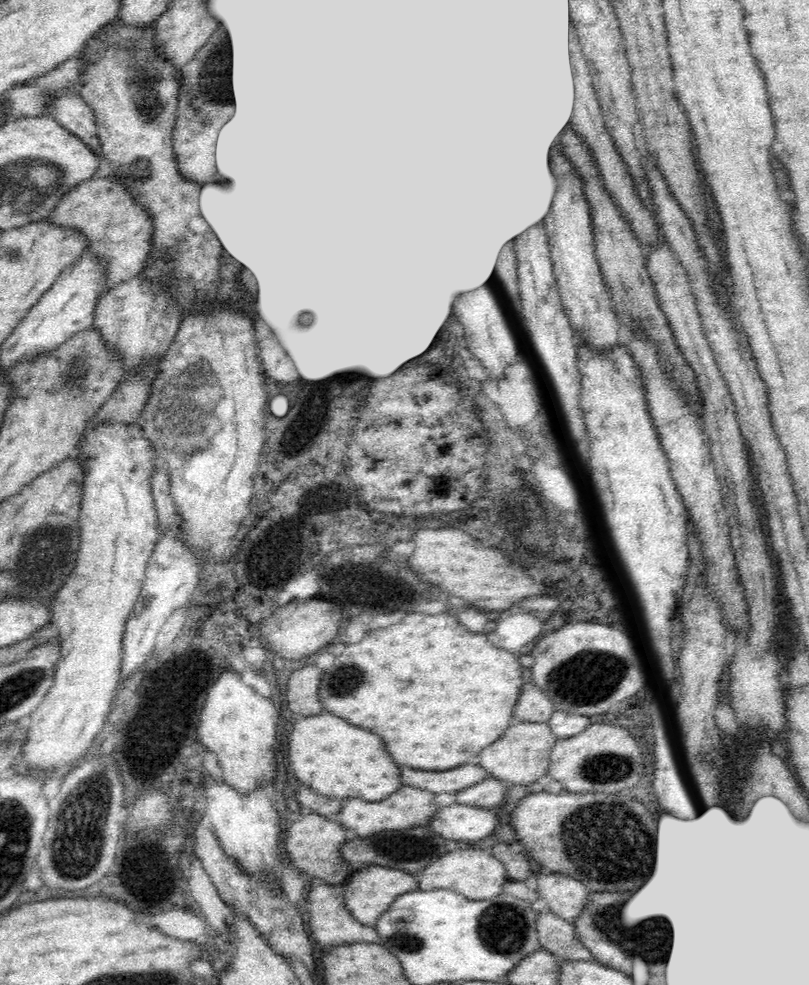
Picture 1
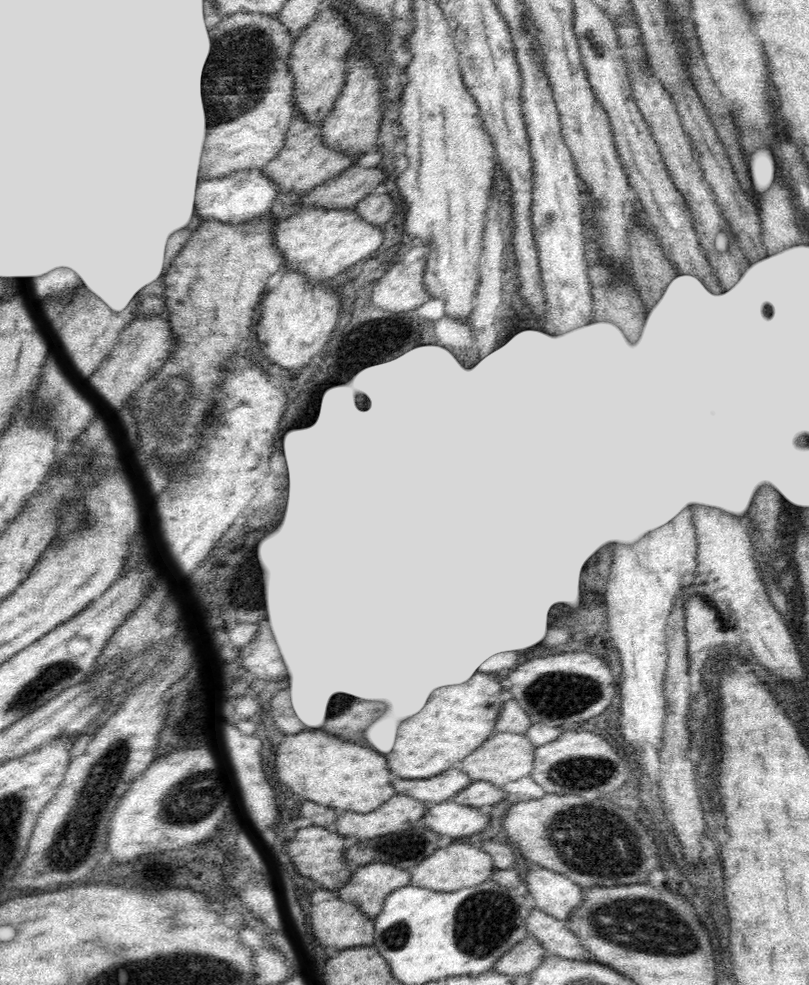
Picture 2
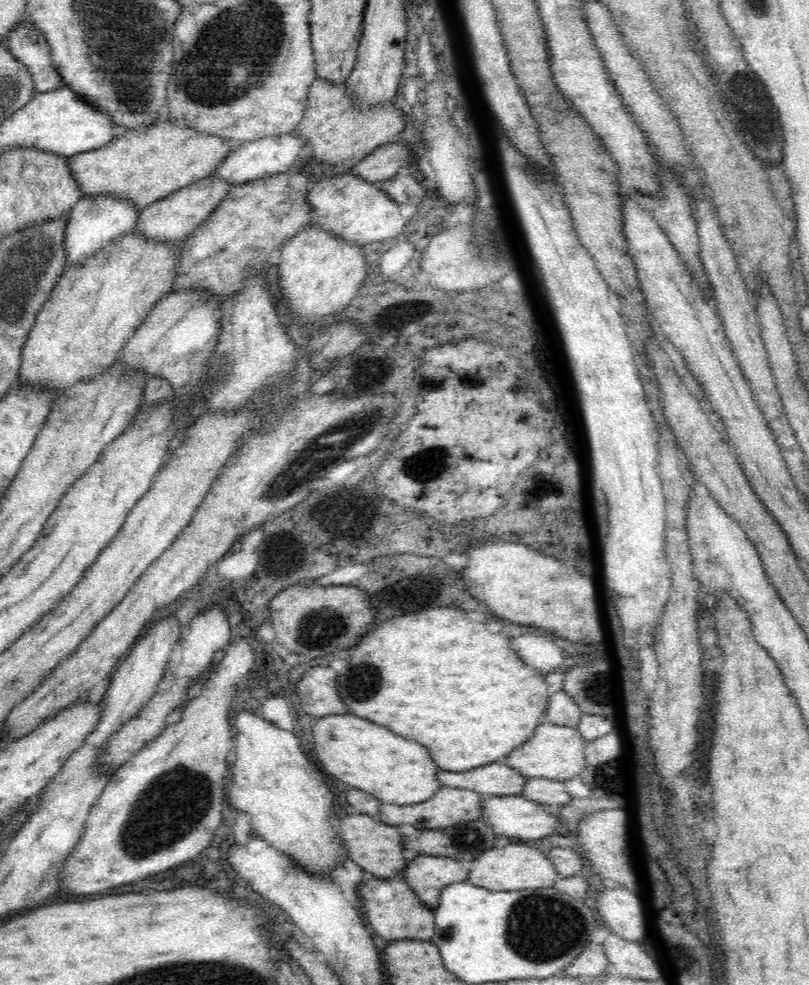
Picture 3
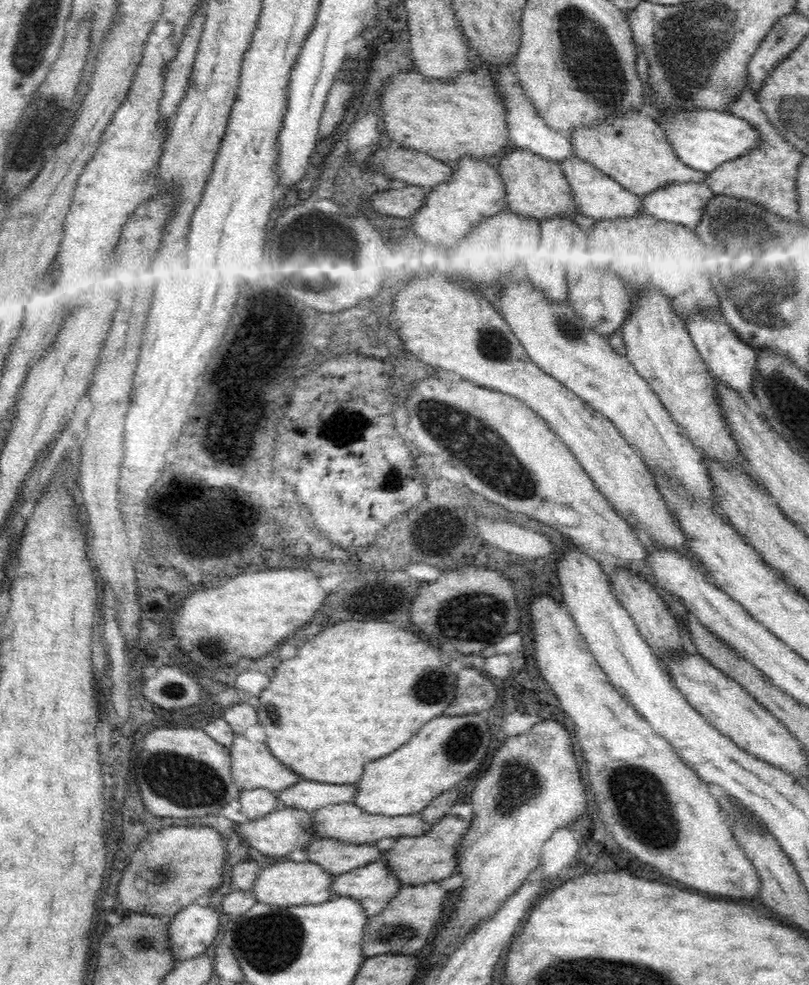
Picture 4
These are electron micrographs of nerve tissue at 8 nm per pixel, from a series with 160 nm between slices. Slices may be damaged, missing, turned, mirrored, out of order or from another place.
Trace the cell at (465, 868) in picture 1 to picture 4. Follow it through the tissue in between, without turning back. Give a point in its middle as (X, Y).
(306, 884)

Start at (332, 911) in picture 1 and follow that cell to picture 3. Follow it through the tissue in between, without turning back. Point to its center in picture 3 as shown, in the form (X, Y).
(392, 910)

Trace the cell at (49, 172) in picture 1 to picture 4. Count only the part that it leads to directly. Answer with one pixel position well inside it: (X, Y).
(704, 140)

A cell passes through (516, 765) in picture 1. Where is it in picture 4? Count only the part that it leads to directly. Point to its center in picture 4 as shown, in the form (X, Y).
(252, 765)

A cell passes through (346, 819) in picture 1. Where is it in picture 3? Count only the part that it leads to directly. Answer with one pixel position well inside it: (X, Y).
(449, 805)

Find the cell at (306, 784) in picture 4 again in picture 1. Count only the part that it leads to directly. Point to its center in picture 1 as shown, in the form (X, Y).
(463, 776)

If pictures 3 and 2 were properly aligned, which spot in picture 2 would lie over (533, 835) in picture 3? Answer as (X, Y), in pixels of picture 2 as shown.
(491, 831)

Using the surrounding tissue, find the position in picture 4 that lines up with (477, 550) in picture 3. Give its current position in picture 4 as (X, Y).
(338, 570)

